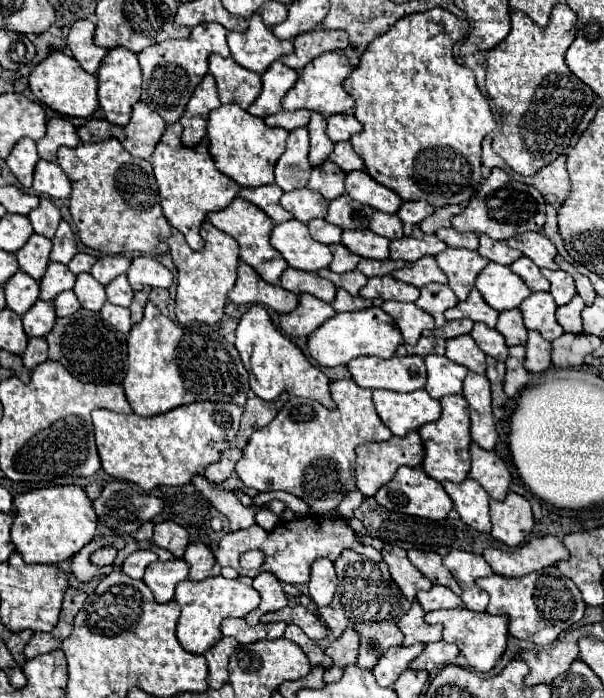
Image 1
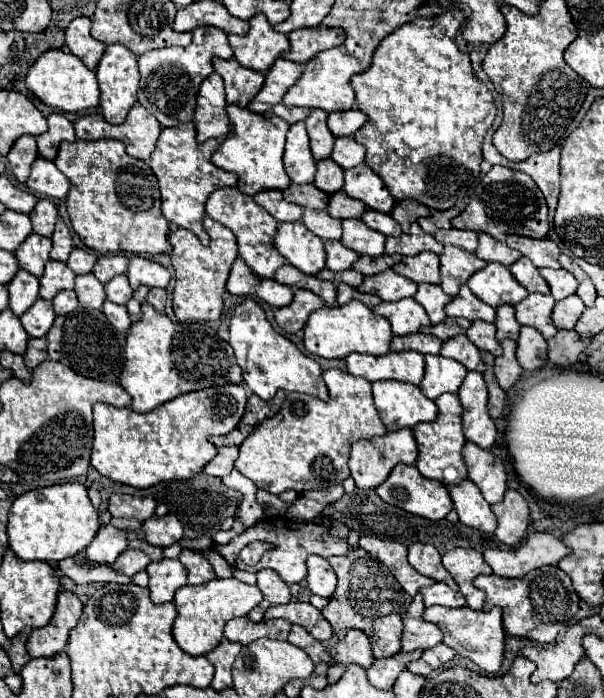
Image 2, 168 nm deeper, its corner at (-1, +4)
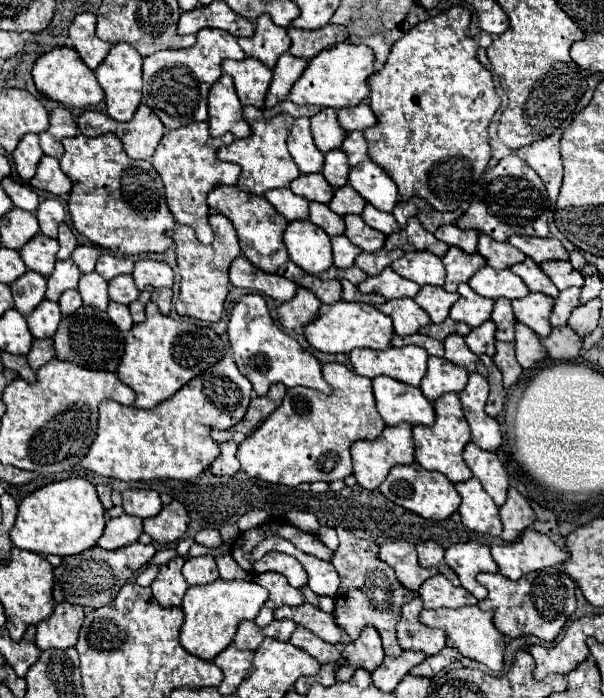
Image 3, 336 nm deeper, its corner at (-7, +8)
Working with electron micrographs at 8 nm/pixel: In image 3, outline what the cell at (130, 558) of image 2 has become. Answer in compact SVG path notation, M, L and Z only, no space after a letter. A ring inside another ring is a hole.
M128 544L118 550L104 550L100 546L94 546L86 552L80 552L76 556L64 558L60 566L54 568L54 600L56 602L68 602L68 604L78 604L78 606L88 606L88 608L100 608L104 604L110 604L120 588L144 566L152 560L156 554L156 548L152 544Z

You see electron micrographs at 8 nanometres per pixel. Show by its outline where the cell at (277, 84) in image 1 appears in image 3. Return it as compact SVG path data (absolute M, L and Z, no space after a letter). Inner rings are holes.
M284 54L280 56L278 64L274 66L272 70L272 82L270 82L270 90L268 90L268 96L266 96L266 102L264 102L264 108L272 108L276 106L278 102L286 100L288 98L288 92L290 88L294 86L294 82L302 76L304 68L306 68L306 60L304 58L296 58L292 54Z

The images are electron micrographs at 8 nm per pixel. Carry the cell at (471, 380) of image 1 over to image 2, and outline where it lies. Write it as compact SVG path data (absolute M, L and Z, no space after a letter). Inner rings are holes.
M480 372L466 374L466 378L458 390L458 398L464 406L462 424L464 424L466 440L470 440L482 448L490 448L496 440L498 430L486 408L488 390L486 390L486 382Z

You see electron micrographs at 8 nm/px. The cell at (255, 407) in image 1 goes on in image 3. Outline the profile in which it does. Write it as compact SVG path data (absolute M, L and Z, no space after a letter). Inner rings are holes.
M274 384L274 386L270 386L268 394L252 398L246 416L236 426L232 426L228 430L212 430L210 432L212 438L214 438L214 442L222 444L222 442L234 440L234 442L240 444L246 436L250 436L280 406L284 394L286 394L286 388L282 384Z

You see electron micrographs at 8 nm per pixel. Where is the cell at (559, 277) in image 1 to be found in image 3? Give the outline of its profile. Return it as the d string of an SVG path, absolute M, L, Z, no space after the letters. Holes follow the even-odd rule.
M552 260L552 262L544 262L540 264L540 268L544 270L544 274L554 282L554 286L558 290L570 288L570 286L582 286L584 284L584 276L574 270L574 266L566 260Z

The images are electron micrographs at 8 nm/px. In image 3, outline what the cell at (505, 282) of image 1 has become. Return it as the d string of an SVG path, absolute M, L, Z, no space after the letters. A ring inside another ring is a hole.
M490 266L480 268L480 272L476 272L468 280L468 284L480 296L486 296L492 300L496 300L496 298L516 300L516 298L524 298L528 294L526 284L512 270L494 270Z

